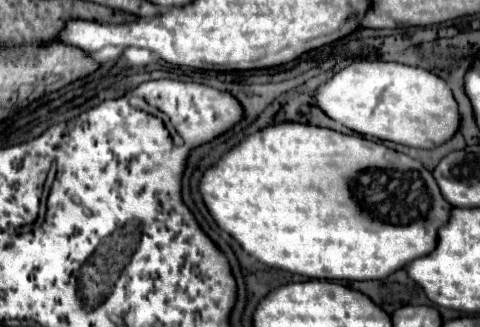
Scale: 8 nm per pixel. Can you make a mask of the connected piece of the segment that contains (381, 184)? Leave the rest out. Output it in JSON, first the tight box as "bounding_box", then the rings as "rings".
{"bounding_box":[198,122,452,280],"rings":[[[298,122],[272,124],[246,136],[240,144],[236,144],[232,150],[222,154],[222,158],[202,174],[198,190],[208,212],[216,220],[216,224],[224,232],[228,232],[252,258],[256,258],[258,262],[270,268],[280,268],[290,274],[300,274],[300,276],[308,276],[316,280],[380,280],[380,278],[390,276],[392,272],[402,268],[406,262],[432,252],[432,246],[436,244],[436,232],[448,220],[448,214],[452,210],[452,206],[448,206],[448,202],[440,196],[440,188],[436,180],[432,178],[432,174],[418,160],[404,156],[396,150],[392,150],[392,156],[390,156],[390,148],[386,148],[380,142],[372,142],[364,136],[338,134],[328,128],[318,128],[310,124],[298,124]]]}

